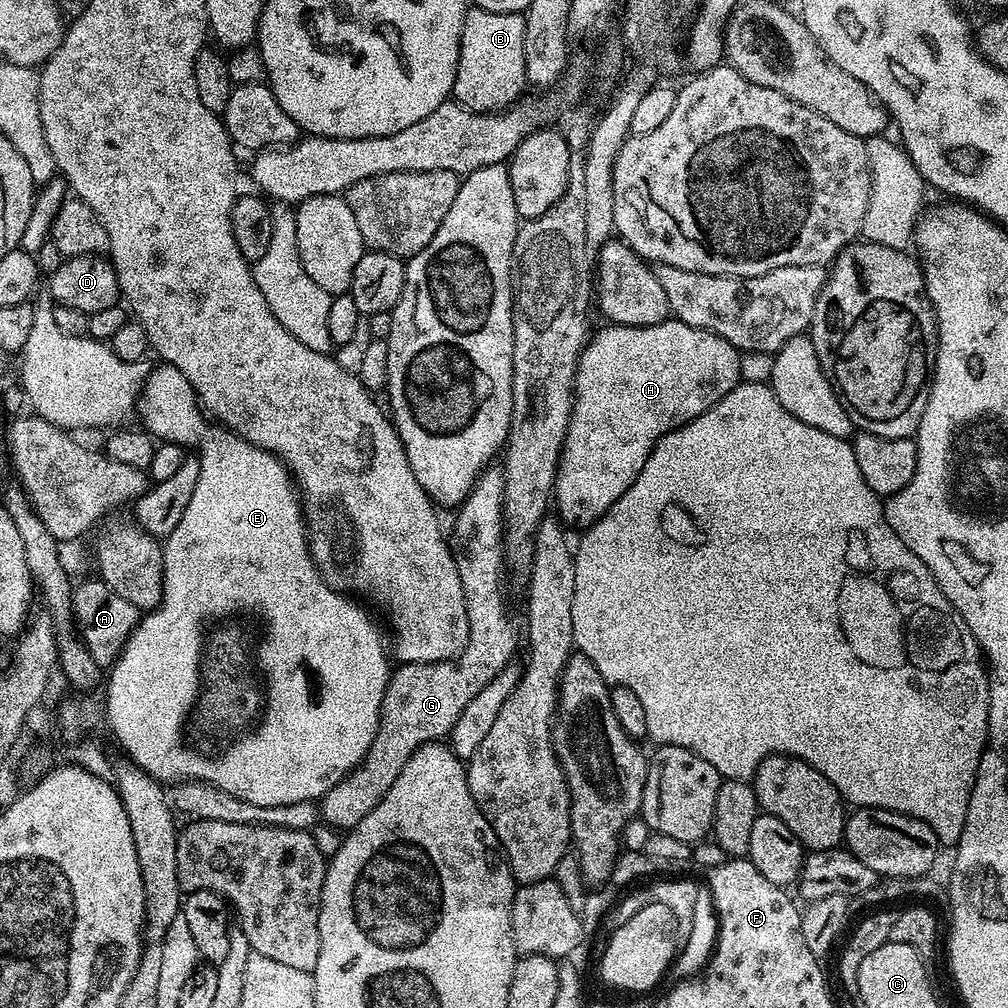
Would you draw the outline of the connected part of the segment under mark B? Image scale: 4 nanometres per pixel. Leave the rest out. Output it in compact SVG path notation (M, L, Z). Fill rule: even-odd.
M469 7L460 27L460 61L451 99L472 112L503 112L517 103L528 84L524 39L526 26L521 13Z

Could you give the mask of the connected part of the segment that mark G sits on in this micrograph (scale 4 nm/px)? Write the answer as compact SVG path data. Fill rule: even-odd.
M489 466L480 473L476 484L468 492L468 497L459 505L455 513L456 521L450 528L450 543L452 557L458 566L458 578L462 578L462 594L466 598L466 618L470 622L470 634L464 651L452 660L443 660L433 664L400 664L389 675L386 694L380 707L380 729L376 731L374 742L366 754L364 761L354 771L338 782L319 801L318 807L326 825L333 824L336 828L347 830L358 826L378 802L394 786L394 778L402 774L402 766L410 762L414 750L424 744L431 744L447 737L451 733L454 722L458 722L458 714L466 710L470 698L475 698L484 687L506 665L513 663L516 652L516 624L508 613L508 604L504 601L504 568L506 569L506 553L504 550L504 470L500 466Z

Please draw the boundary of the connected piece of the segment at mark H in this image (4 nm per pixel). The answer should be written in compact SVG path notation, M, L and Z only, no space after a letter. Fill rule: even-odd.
M675 318L663 320L654 326L626 326L625 324L609 323L604 327L608 328L600 328L597 332L595 329L580 351L580 362L576 365L572 417L568 423L564 449L560 452L560 465L556 468L554 508L561 521L569 529L586 530L596 520L600 520L606 514L606 510L610 510L610 506L614 506L614 502L618 502L618 498L622 498L622 494L626 494L626 490L630 490L630 486L634 486L634 478L638 478L638 474L642 474L642 466L646 466L646 458L650 458L654 446L667 432L689 424L691 420L713 408L722 398L726 398L726 394L730 394L730 390L734 390L742 380L740 377L740 359L742 357L740 349L734 347L730 342L726 342L726 338L722 338L710 330L698 330L694 326L686 326L686 322Z

